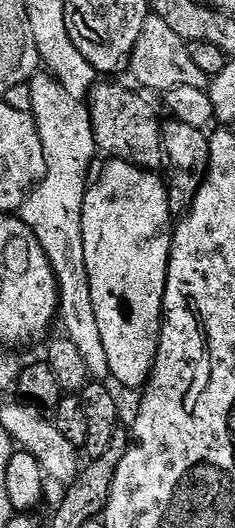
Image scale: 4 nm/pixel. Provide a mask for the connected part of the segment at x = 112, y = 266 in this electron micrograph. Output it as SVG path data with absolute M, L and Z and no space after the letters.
M116 158L108 161L101 168L101 173L96 173L95 179L85 189L85 202L83 204L83 258L87 266L87 278L91 286L91 302L95 306L95 318L99 322L99 334L103 337L103 347L107 349L107 362L109 363L110 377L118 380L125 388L144 389L149 382L149 376L153 372L153 363L157 361L157 351L161 341L161 322L165 310L165 283L169 277L169 255L173 245L174 217L169 210L169 193L164 179L157 177L153 170L139 168L135 164L129 164L125 160Z

